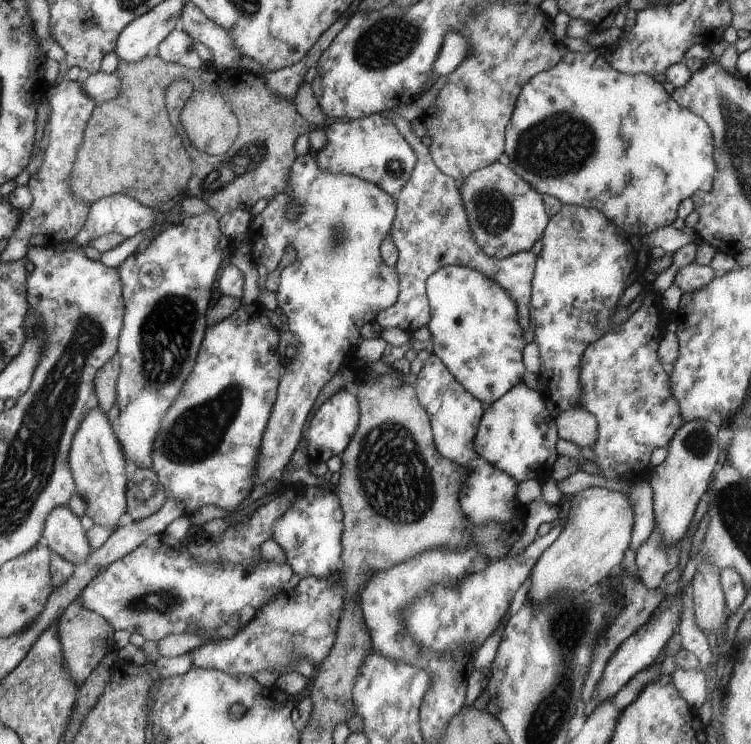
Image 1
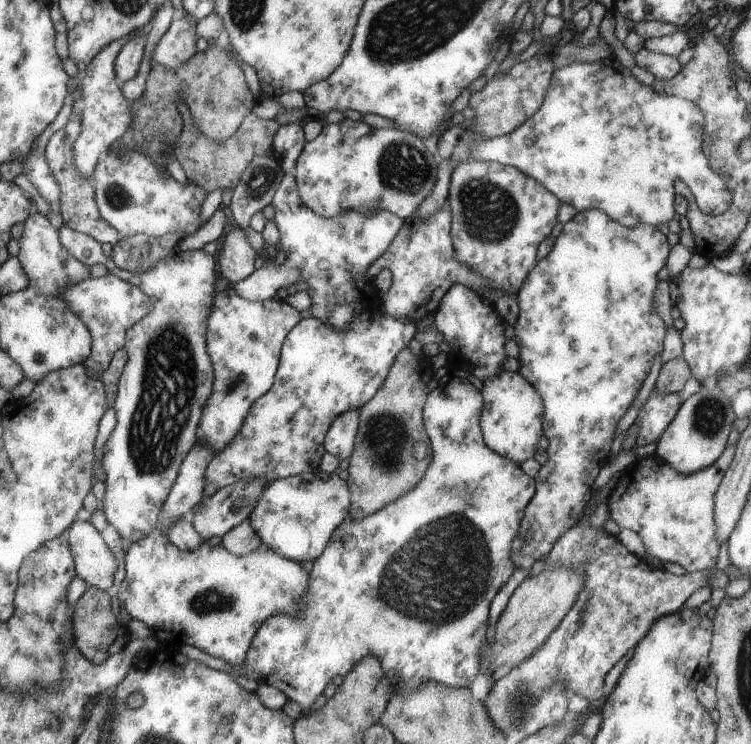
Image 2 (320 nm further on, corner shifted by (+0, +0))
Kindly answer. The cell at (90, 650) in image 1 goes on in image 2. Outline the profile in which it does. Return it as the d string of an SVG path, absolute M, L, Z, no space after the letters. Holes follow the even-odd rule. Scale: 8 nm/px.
M90 587L71 608L75 636L72 644L86 657L86 660L93 661L95 665L104 663L109 658L108 648L118 638L118 618L114 616L110 606L112 606L110 596L106 591Z

